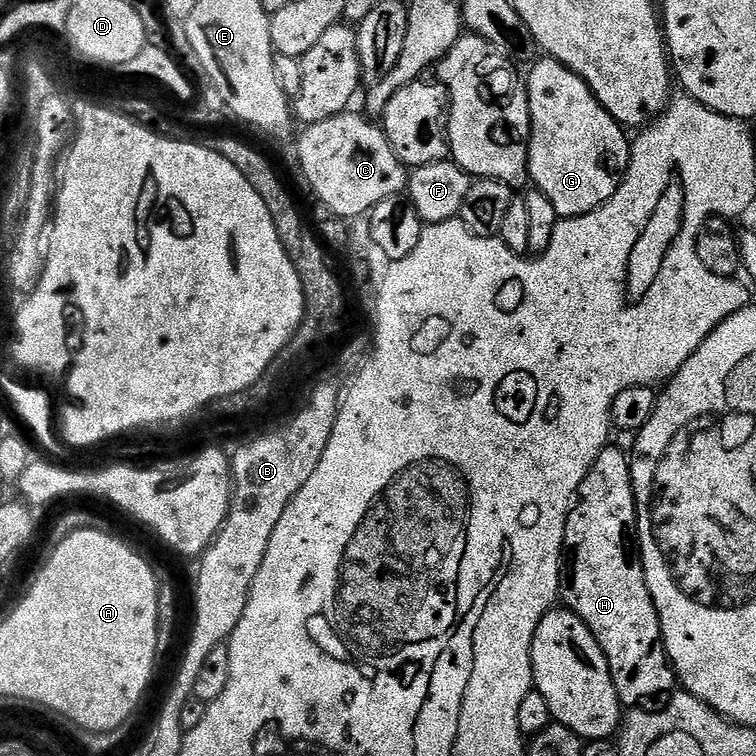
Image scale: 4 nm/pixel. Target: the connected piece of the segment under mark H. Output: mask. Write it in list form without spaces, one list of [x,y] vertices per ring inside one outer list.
[[[615,446],[604,448],[598,454],[598,462],[590,466],[578,496],[564,531],[566,587],[562,600],[586,622],[606,654],[621,703],[636,706],[643,698],[671,693],[678,681],[664,649],[658,610],[650,598],[644,564],[640,561],[629,453]]]

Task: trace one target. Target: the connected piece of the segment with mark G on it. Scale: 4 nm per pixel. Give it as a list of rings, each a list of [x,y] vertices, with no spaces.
[[[540,58],[531,68],[532,73],[526,76],[532,123],[532,137],[528,143],[528,175],[531,183],[535,191],[550,198],[554,210],[562,218],[593,212],[612,197],[622,182],[632,153],[629,133],[601,106],[590,86],[586,86],[586,82],[582,82],[582,78],[578,78],[578,74],[574,74],[562,62]]]

